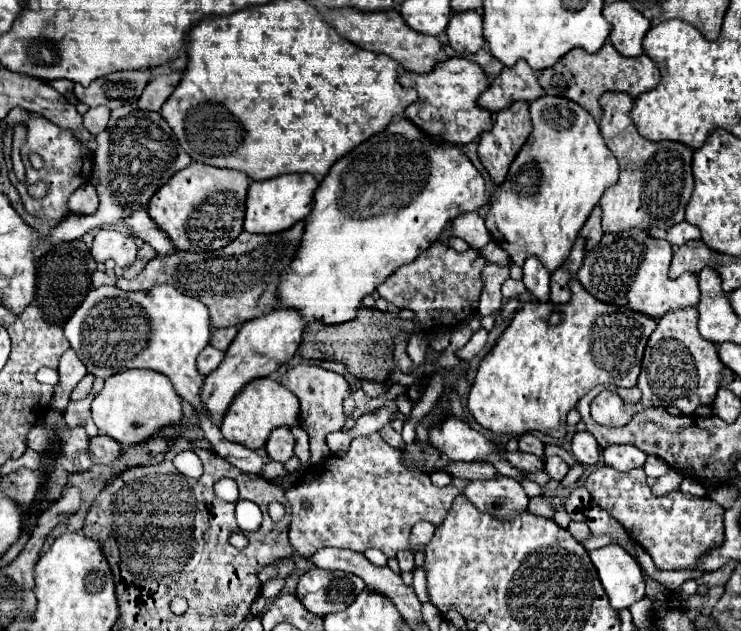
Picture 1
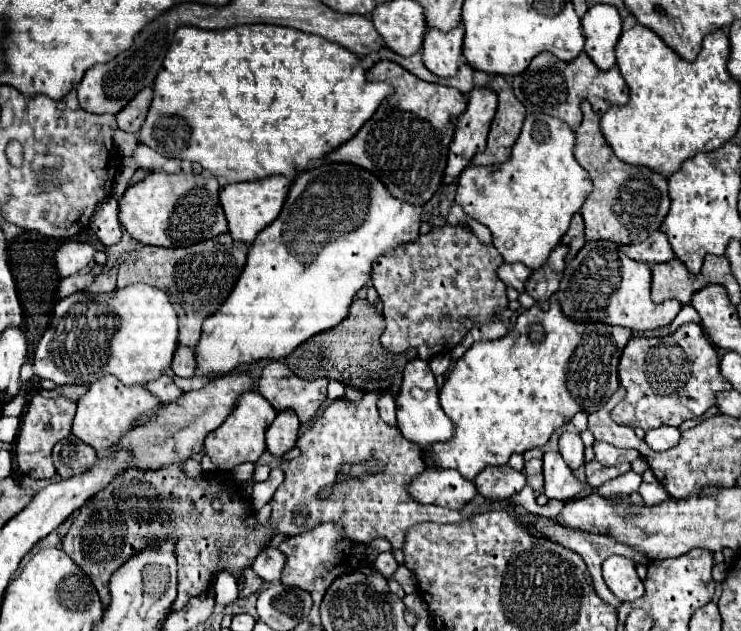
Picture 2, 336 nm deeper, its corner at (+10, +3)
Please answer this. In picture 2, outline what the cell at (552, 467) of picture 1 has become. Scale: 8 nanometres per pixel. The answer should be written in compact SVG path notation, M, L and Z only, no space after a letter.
M558 452L544 454L544 494L556 500L570 500L584 490L584 482L580 482L574 472L566 466Z

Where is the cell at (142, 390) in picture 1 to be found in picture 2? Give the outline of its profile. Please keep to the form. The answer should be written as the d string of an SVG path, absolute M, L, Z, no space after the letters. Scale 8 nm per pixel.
M102 376L100 380L96 380L94 384L88 386L88 392L78 400L78 410L76 410L76 416L74 416L74 422L72 422L72 434L76 438L80 438L84 444L92 446L100 456L112 446L118 442L118 438L130 430L134 426L134 422L146 414L146 412L152 412L160 402L144 388L144 386L124 386L116 376Z

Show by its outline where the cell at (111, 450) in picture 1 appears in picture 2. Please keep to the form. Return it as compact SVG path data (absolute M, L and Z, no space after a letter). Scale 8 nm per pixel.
M68 436L64 440L60 440L54 450L52 450L52 460L56 466L56 472L60 478L72 478L78 476L86 470L92 468L92 464L96 462L96 452L94 448L86 446L82 440L78 440L76 436Z

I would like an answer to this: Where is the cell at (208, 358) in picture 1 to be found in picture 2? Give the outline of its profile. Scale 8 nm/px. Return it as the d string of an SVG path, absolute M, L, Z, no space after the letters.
M160 376L160 378L152 380L152 382L148 382L146 388L148 388L148 392L150 392L152 396L158 396L160 402L172 402L172 400L176 400L176 398L180 398L180 396L184 394L184 392L174 384L174 380L172 380L170 376Z

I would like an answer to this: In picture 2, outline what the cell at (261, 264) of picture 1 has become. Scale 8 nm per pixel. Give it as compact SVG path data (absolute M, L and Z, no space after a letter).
M220 234L216 238L198 242L190 248L158 248L142 246L118 266L118 288L128 284L150 284L164 290L178 314L178 344L194 348L200 340L202 322L212 316L220 304L230 296L246 262L248 244L232 240L232 236Z

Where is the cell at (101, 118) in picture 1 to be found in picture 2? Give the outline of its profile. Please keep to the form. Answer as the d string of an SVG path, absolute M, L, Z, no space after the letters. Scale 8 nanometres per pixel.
M116 130L114 144L116 144L116 148L120 150L122 156L132 156L134 150L136 150L136 146L138 146L138 140L136 140L134 134L126 134L122 130Z

